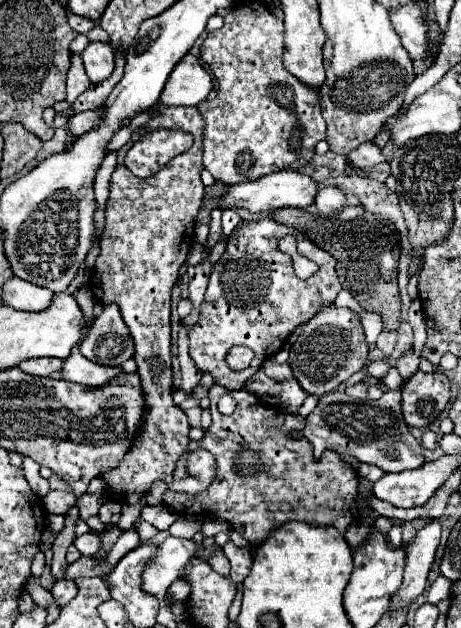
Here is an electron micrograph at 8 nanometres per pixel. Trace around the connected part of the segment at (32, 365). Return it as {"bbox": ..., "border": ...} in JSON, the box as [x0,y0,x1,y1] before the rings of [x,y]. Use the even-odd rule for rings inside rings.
{"bbox":[19,359,63,377],"border":[[[29,359],[29,361],[21,361],[19,363],[19,369],[29,373],[29,375],[39,375],[39,377],[51,377],[51,375],[57,375],[57,371],[61,371],[63,367],[63,361],[57,361],[57,359]]]}

